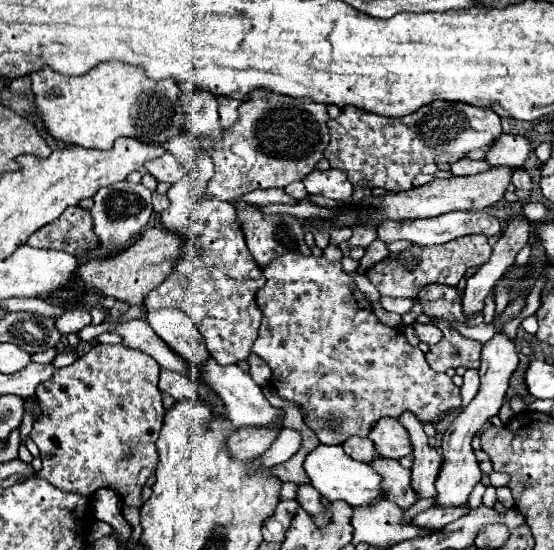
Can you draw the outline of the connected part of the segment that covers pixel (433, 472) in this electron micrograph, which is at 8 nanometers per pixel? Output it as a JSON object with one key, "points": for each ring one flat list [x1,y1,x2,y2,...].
{"points":[[402,414,400,424,408,428,412,448,414,448,412,486,416,486,416,494,420,494,420,498,432,498,436,496,434,482,442,466,442,456,428,446,428,436,424,434,420,422,416,422,414,414]]}

